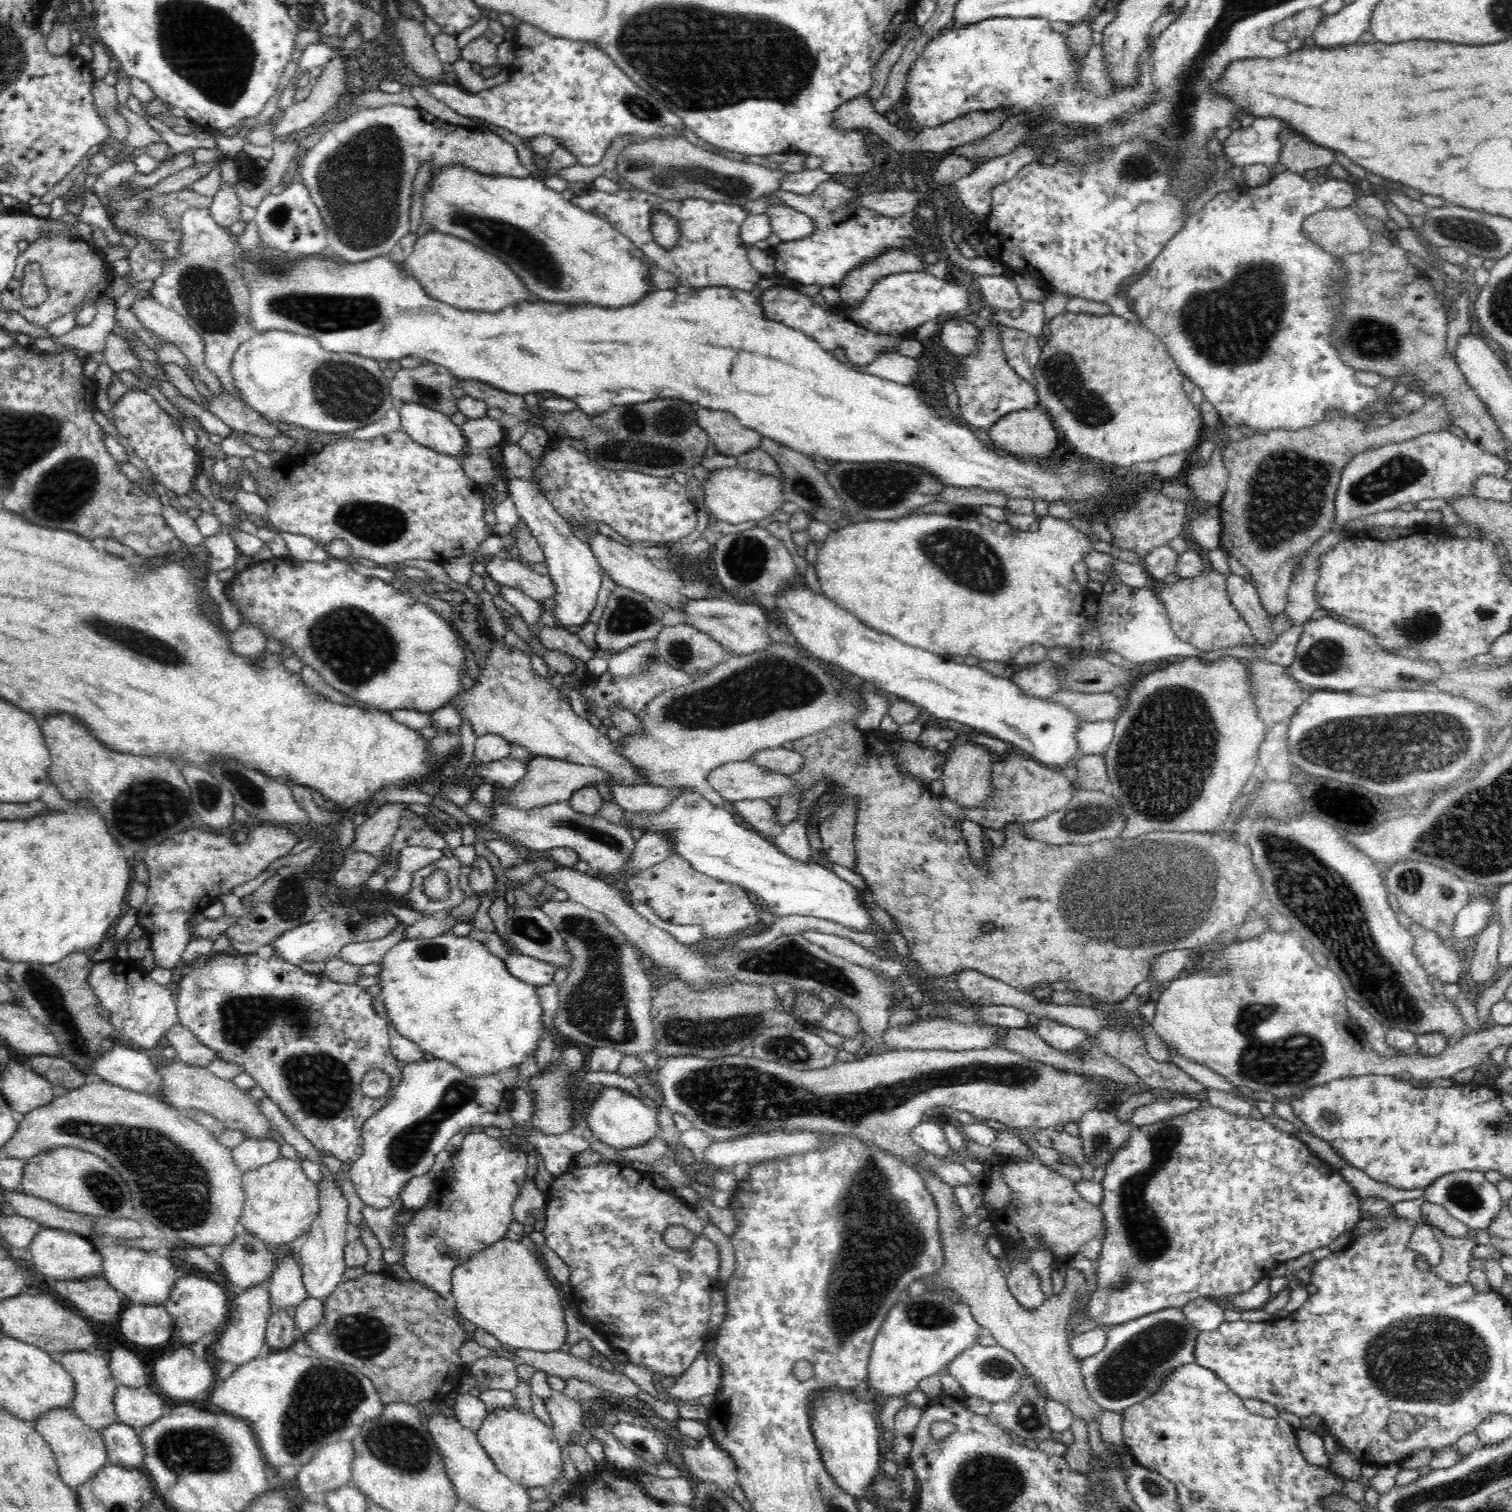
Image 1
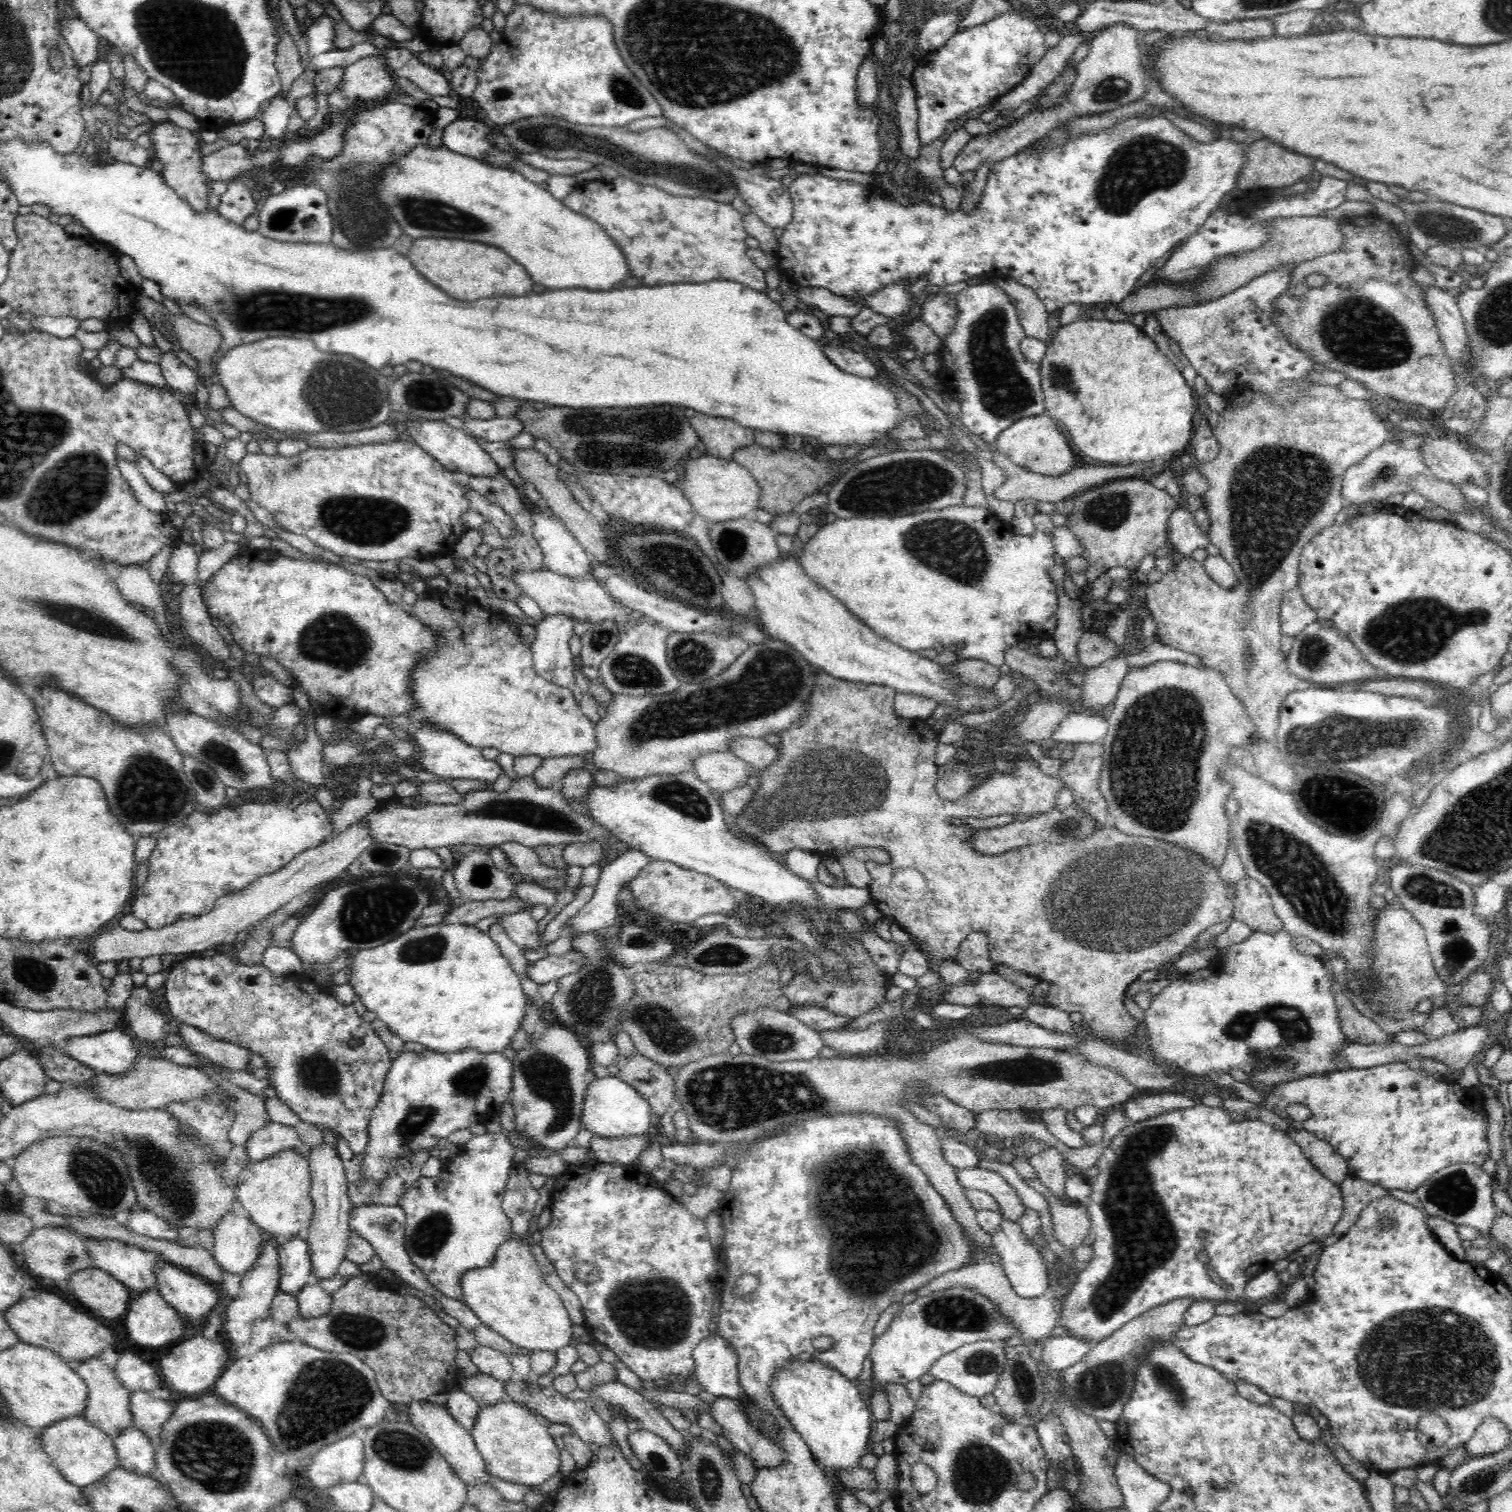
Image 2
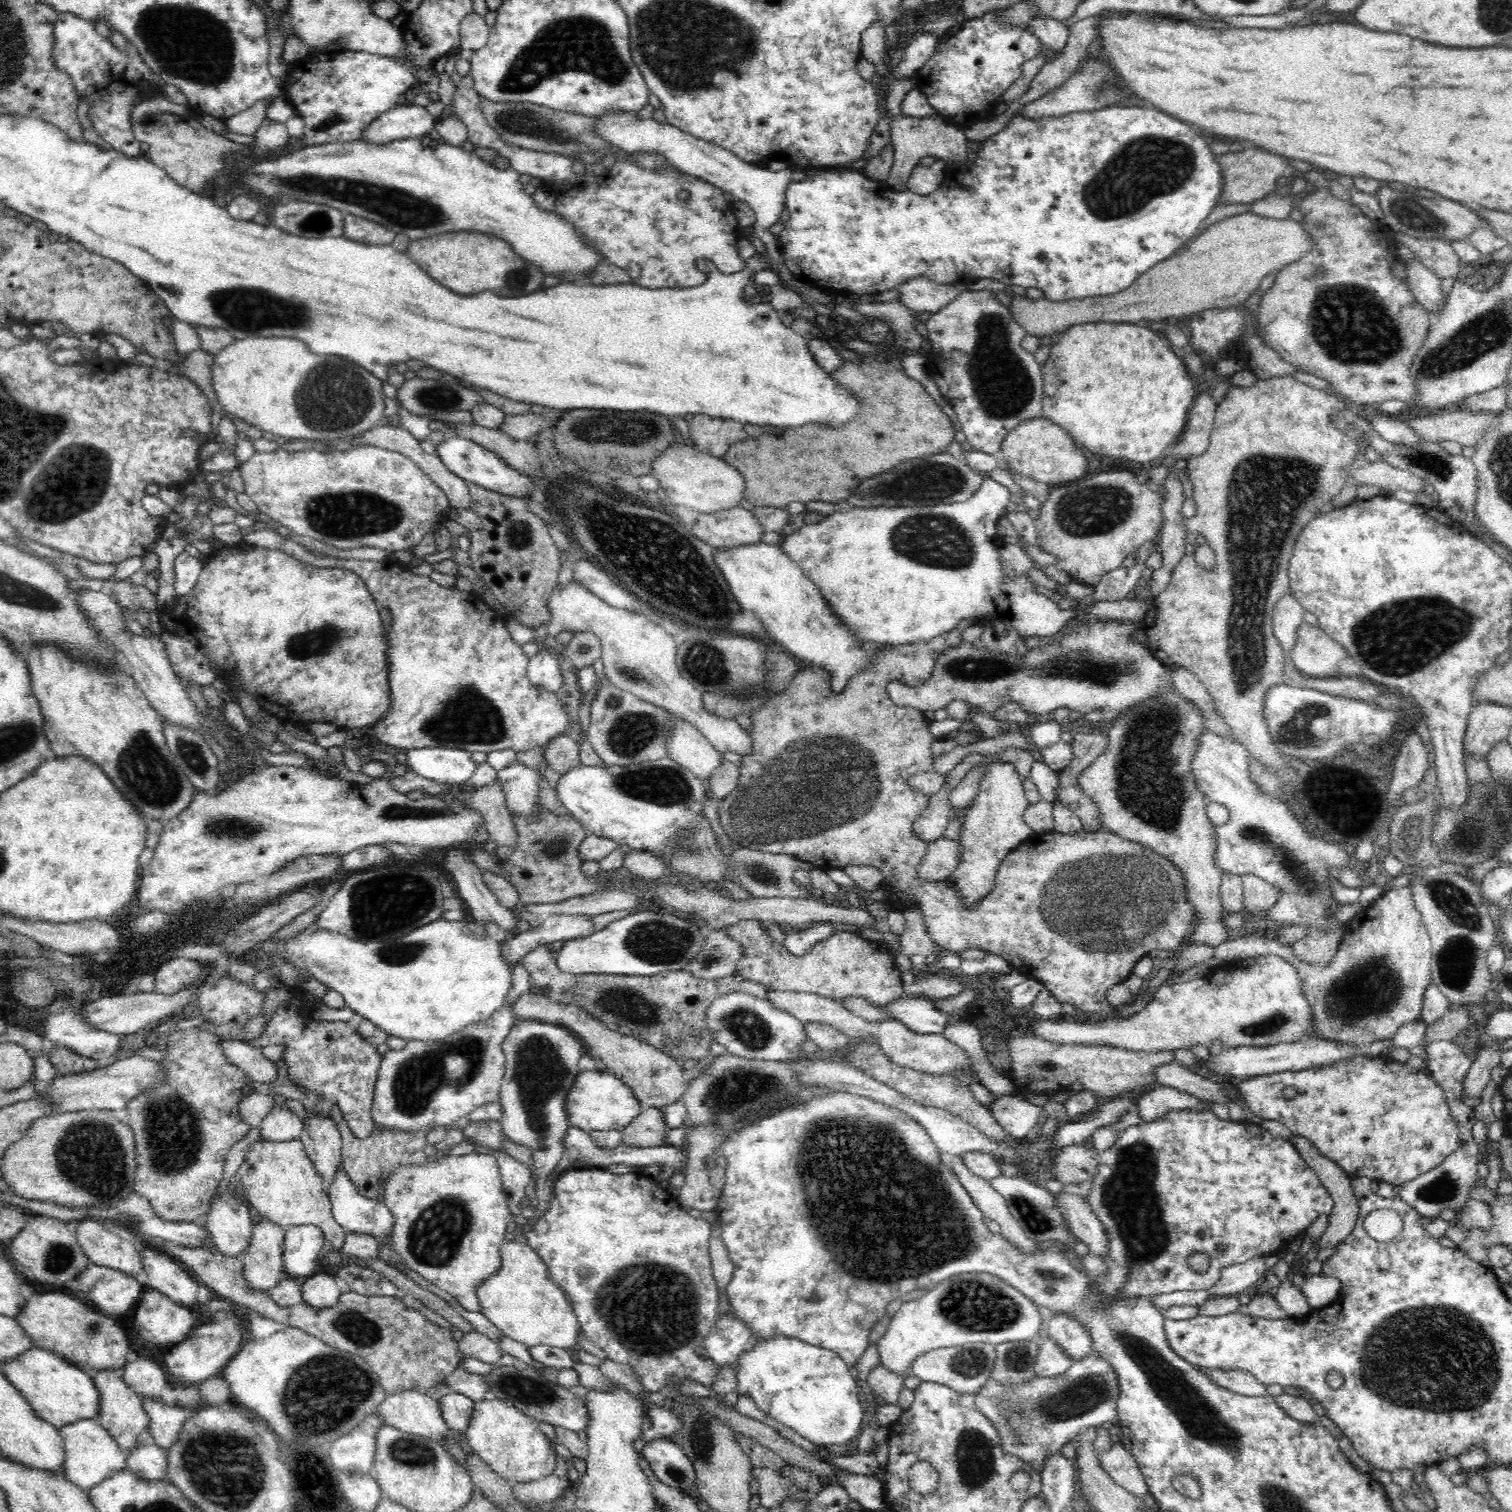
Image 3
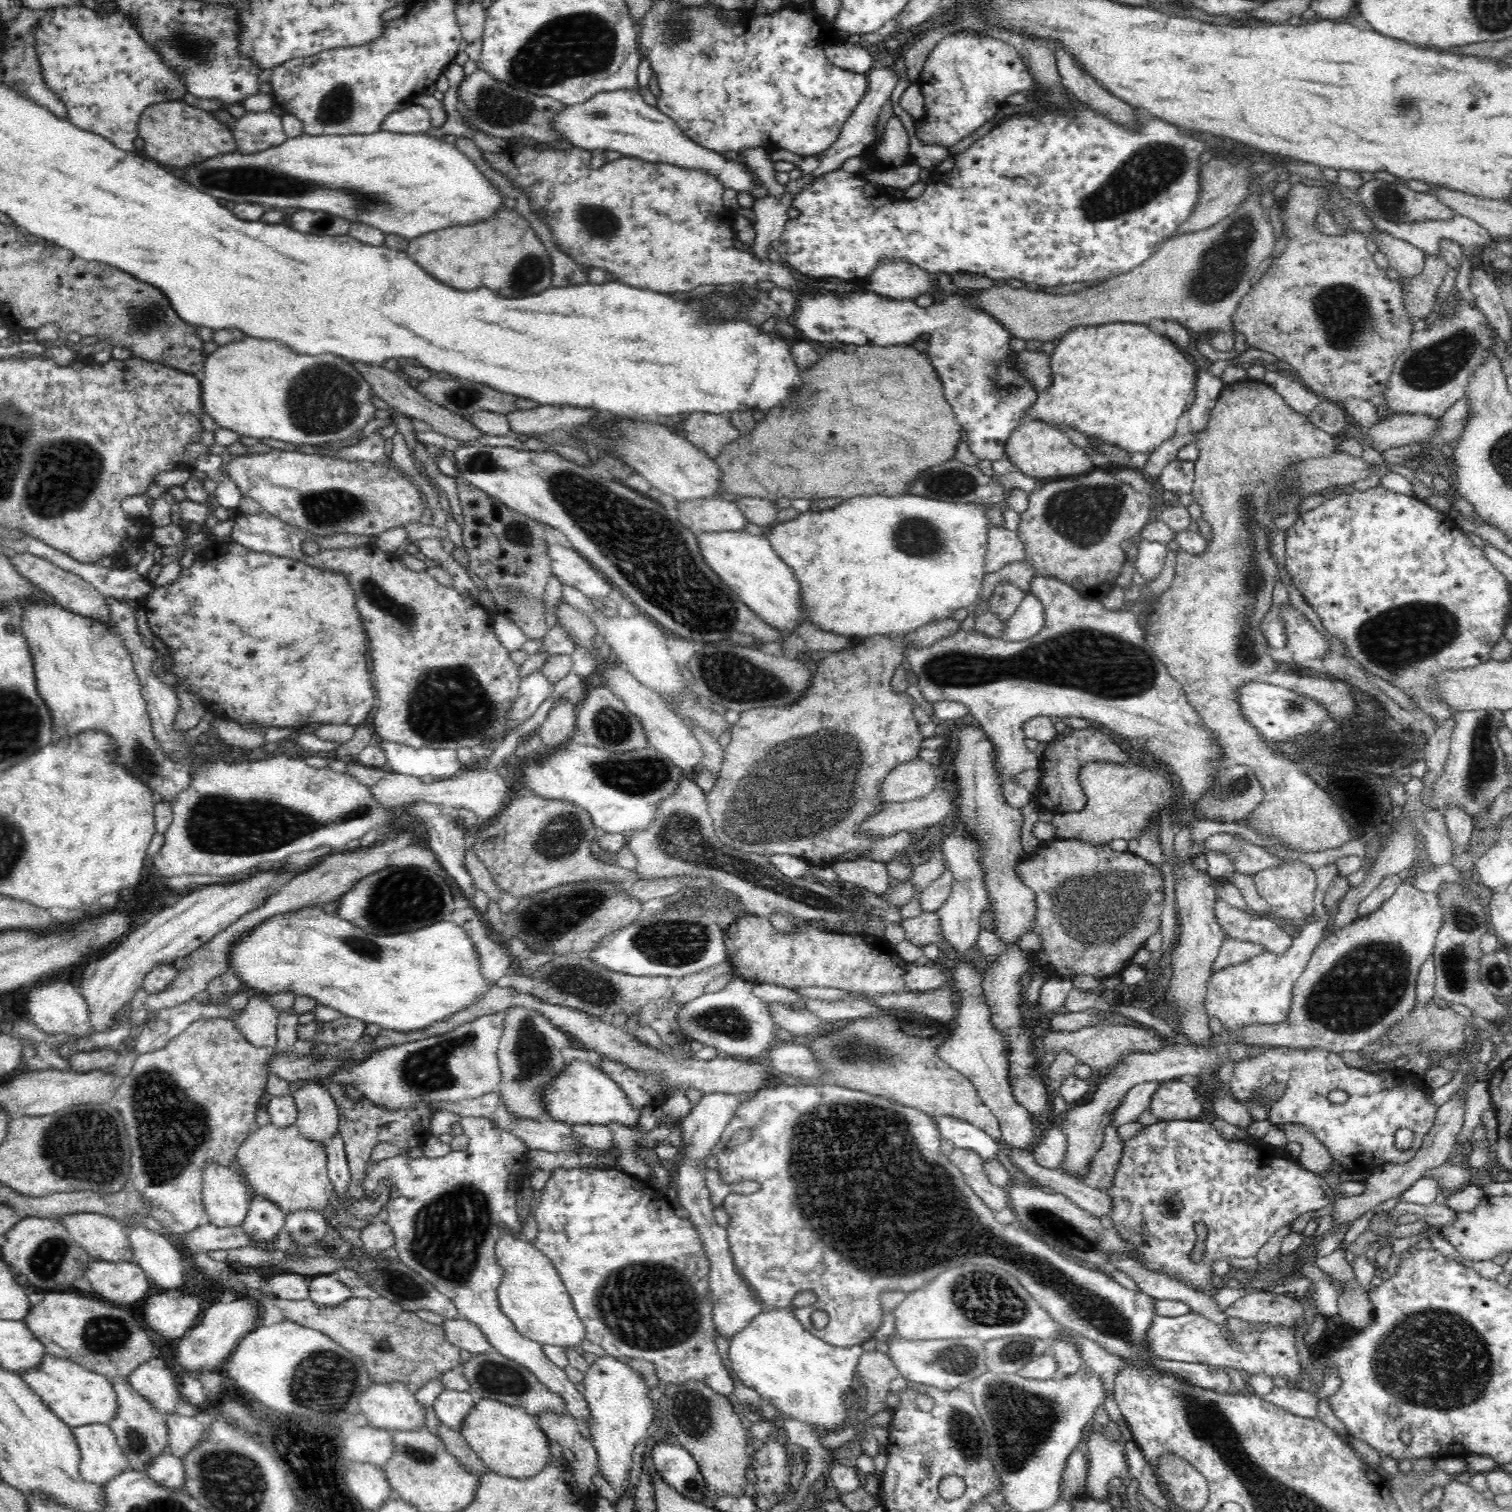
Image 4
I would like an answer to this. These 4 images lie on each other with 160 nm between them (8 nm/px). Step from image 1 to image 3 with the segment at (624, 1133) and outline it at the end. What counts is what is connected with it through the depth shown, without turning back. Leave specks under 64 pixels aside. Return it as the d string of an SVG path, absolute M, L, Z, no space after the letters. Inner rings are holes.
M580 1071L566 1098L566 1113L572 1127L591 1131L622 1131L640 1114L640 1103L633 1090L615 1074L605 1071Z

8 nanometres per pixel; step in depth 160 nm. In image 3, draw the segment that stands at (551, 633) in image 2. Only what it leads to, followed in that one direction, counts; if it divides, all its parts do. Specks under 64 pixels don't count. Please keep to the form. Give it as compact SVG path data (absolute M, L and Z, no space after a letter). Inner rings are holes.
M543 647L535 656L529 658L527 675L532 687L538 687L540 691L558 692L564 684L564 675L557 654Z

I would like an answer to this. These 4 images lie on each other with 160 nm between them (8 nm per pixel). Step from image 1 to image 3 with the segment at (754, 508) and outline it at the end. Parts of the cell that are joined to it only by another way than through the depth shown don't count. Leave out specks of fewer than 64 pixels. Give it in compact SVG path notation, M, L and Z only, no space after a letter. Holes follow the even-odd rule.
M680 440L652 462L652 474L659 480L660 488L667 492L670 504L687 507L699 514L736 508L744 498L744 477L736 467L729 465L723 458L682 444Z

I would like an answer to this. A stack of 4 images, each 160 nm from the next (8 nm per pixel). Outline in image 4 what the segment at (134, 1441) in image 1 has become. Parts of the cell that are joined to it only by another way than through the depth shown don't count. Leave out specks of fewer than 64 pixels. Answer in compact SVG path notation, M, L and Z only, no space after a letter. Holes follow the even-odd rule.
M170 1452L155 1456L144 1469L150 1478L166 1488L182 1490L184 1486L186 1471L183 1461Z

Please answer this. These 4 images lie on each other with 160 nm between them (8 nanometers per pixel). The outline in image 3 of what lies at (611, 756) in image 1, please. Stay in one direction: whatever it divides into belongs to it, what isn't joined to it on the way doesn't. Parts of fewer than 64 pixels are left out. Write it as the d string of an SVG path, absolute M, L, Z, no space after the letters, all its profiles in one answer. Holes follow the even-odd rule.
M258 529L245 535L245 542L272 550L281 550L302 562L319 567L344 568L355 572L372 593L376 605L389 608L393 615L388 630L388 688L390 706L384 717L373 725L370 733L384 745L397 749L460 748L474 752L514 750L516 753L542 747L570 733L570 719L558 701L558 693L532 687L527 675L529 658L506 629L505 616L496 612L475 593L445 588L429 576L416 575L409 567L391 557L388 562L340 559L313 555L306 547L283 538L276 529Z

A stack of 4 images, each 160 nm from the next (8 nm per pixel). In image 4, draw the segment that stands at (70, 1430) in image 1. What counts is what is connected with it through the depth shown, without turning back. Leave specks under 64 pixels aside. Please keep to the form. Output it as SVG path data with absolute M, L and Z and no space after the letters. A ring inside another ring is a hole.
M87 1424L71 1431L81 1452L80 1474L86 1482L104 1484L129 1468L127 1456L108 1424Z

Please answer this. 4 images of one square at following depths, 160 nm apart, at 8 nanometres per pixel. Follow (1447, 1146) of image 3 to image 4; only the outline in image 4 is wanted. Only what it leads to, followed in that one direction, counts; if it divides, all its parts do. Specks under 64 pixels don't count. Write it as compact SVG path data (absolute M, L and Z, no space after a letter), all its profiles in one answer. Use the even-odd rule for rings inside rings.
M1266 1047L1266 1050L1254 1058L1246 1058L1234 1066L1234 1074L1230 1080L1230 1092L1241 1103L1250 1102L1254 1098L1254 1090L1264 1084L1282 1082L1286 1084L1284 1094L1274 1103L1274 1110L1268 1113L1268 1121L1273 1124L1301 1124L1328 1148L1332 1158L1338 1160L1340 1166L1347 1171L1364 1171L1380 1167L1382 1164L1399 1164L1412 1160L1428 1130L1436 1120L1439 1108L1432 1104L1430 1094L1432 1089L1423 1084L1421 1076L1410 1073L1402 1068L1388 1069L1386 1072L1374 1073L1366 1069L1350 1067L1340 1053L1324 1049L1295 1049ZM1332 1090L1342 1090L1348 1094L1344 1103L1334 1103L1328 1099ZM1400 1128L1409 1128L1413 1132L1412 1146L1400 1151L1394 1145L1394 1134Z

